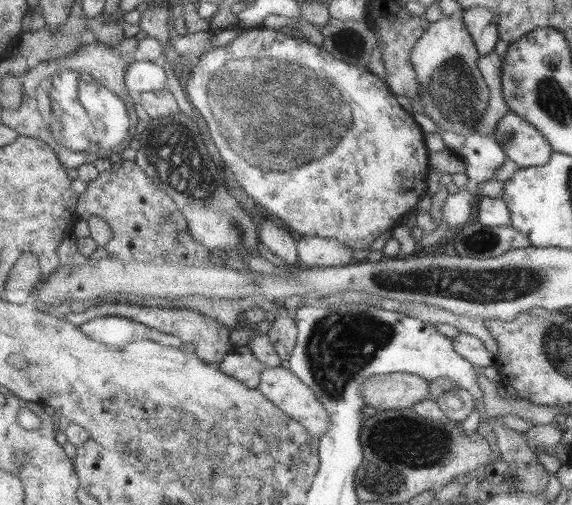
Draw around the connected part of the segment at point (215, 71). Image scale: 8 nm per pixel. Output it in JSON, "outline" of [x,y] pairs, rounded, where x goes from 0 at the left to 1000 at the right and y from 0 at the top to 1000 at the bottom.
{"outline":[[[462,53],[423,55],[420,65],[413,65],[413,73],[392,95],[374,93],[374,97],[367,95],[364,101],[357,101],[344,129],[336,133],[318,156],[318,166],[330,204],[346,216],[362,248],[362,255],[367,255],[367,271],[371,271],[381,303],[388,311],[388,323],[399,327],[399,335],[409,347],[416,366],[444,400],[458,412],[465,412],[467,428],[479,432],[486,442],[505,451],[507,457],[516,457],[531,467],[580,471],[615,495],[636,493],[661,465],[692,448],[692,438],[703,434],[712,420],[726,418],[736,388],[745,380],[748,305],[741,289],[740,259],[724,242],[720,226],[710,222],[692,202],[692,194],[689,194],[689,186],[682,180],[675,162],[664,160],[645,139],[628,137],[628,133],[610,129],[601,121],[594,121],[594,117],[586,117],[577,109],[577,103],[540,85],[526,71],[516,71],[516,67],[502,71],[493,67],[490,59]]]}

